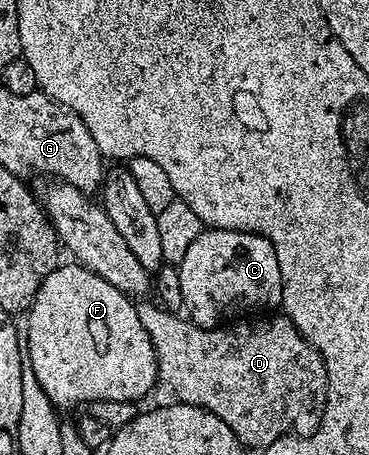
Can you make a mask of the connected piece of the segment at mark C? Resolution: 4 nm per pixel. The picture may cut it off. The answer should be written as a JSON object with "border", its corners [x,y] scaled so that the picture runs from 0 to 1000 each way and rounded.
{"border":[[[556,499],[537,523],[515,532],[515,549],[504,549],[504,567],[493,567],[482,596],[491,615],[488,659],[501,677],[496,684],[507,701],[539,721],[591,721],[631,699],[659,697],[650,695],[659,686],[715,675],[748,681],[764,670],[764,593],[753,585],[753,558],[743,558],[743,541],[721,521],[691,519],[683,510]]]}

